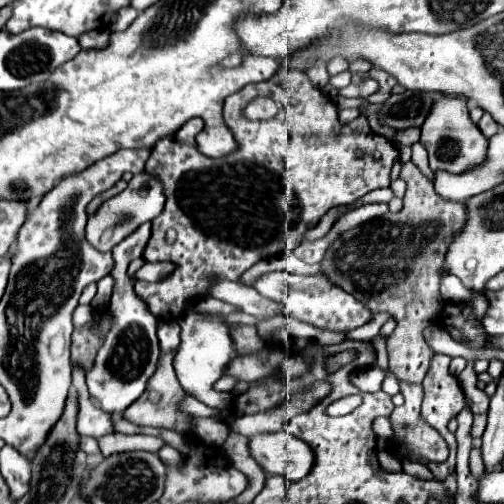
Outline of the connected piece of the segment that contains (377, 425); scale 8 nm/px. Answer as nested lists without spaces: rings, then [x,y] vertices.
[[[377,417],[375,423],[373,423],[373,431],[377,437],[383,437],[383,439],[391,439],[393,431],[391,431],[391,423],[387,417]]]

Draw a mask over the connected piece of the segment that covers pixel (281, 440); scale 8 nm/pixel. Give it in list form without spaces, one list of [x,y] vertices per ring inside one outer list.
[[[287,431],[257,435],[257,439],[249,441],[249,449],[265,473],[283,475],[287,483],[301,481],[315,465],[313,449],[303,439],[295,439]]]

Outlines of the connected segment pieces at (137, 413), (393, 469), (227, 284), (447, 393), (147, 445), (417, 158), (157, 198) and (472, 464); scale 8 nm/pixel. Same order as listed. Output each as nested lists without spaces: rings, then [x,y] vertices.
[[[171,359],[159,361],[159,369],[149,381],[145,395],[141,395],[141,399],[137,399],[133,407],[127,407],[123,411],[123,419],[137,425],[175,429],[183,435],[189,433],[189,415],[177,415],[177,411],[169,407],[169,403],[173,403],[173,399],[177,399],[177,395],[181,395],[183,391],[171,363]]]
[[[377,451],[377,459],[379,459],[381,469],[387,471],[387,473],[399,473],[403,469],[401,461],[399,459],[389,459],[389,455],[385,455],[385,451]]]
[[[227,279],[213,281],[209,293],[221,301],[227,301],[227,303],[239,307],[241,311],[245,311],[257,319],[269,319],[269,317],[275,317],[281,313],[281,307],[277,301],[265,299],[263,295],[257,293],[257,289],[247,287],[239,281],[227,281]]]
[[[435,354],[431,360],[429,371],[423,379],[423,391],[425,391],[425,397],[423,397],[423,415],[425,415],[425,421],[437,429],[441,433],[441,437],[447,441],[449,445],[449,459],[445,463],[437,464],[435,462],[418,462],[420,464],[426,465],[433,473],[433,475],[443,481],[445,477],[449,477],[453,471],[455,471],[455,453],[457,453],[457,441],[455,441],[455,435],[449,433],[447,429],[447,423],[457,417],[463,409],[463,391],[459,387],[459,383],[455,383],[455,377],[449,372],[449,366],[452,358],[444,354]]]
[[[111,433],[103,435],[99,439],[99,447],[103,455],[111,455],[113,451],[153,451],[157,453],[165,441],[161,437],[149,437],[149,435],[123,435],[123,433]]]
[[[415,143],[411,149],[413,149],[413,163],[415,163],[429,179],[433,179],[433,171],[431,171],[429,165],[427,165],[427,151],[423,149],[423,145],[421,145],[421,143]]]
[[[141,171],[129,181],[125,191],[107,199],[93,215],[89,215],[87,227],[85,227],[85,239],[97,251],[111,251],[117,243],[121,243],[127,235],[131,235],[141,223],[153,221],[163,211],[163,207],[165,207],[165,193],[163,193],[161,181],[155,175]]]
[[[473,446],[469,457],[469,468],[472,475],[478,480],[484,473],[484,464],[481,457],[481,448]]]

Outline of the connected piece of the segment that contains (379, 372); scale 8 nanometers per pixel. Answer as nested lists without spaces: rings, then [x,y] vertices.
[[[371,365],[367,369],[353,373],[353,385],[365,393],[377,393],[377,391],[381,391],[381,383],[383,383],[385,375],[387,375],[387,371],[383,371],[379,365]]]

